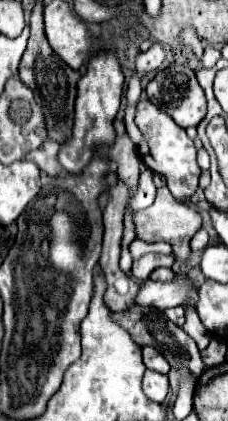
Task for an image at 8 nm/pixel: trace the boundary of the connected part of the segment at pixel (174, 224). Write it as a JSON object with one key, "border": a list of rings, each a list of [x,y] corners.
{"border":[[[159,187],[153,205],[147,207],[147,209],[141,209],[141,211],[135,211],[135,213],[133,213],[133,223],[135,223],[137,239],[145,239],[147,243],[165,241],[165,243],[169,243],[169,245],[173,247],[175,259],[185,261],[185,259],[189,257],[189,253],[191,253],[189,241],[191,241],[191,237],[199,231],[201,217],[199,217],[199,213],[197,213],[193,207],[183,205],[183,203],[177,203],[167,187]]]}

